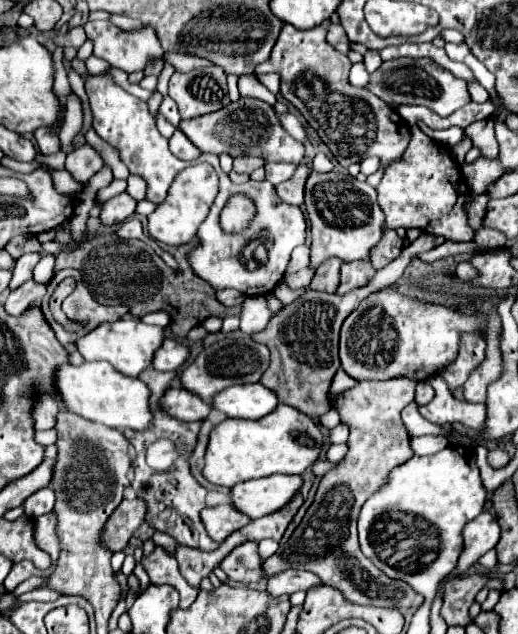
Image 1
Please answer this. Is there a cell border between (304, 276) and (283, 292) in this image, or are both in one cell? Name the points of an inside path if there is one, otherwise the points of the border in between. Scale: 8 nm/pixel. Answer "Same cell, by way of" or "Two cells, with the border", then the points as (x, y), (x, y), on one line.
Two cells, with the border (284, 280), (286, 281), (287, 286), (289, 286), (289, 288), (292, 288), (293, 290), (301, 289), (304, 287), (306, 289)

